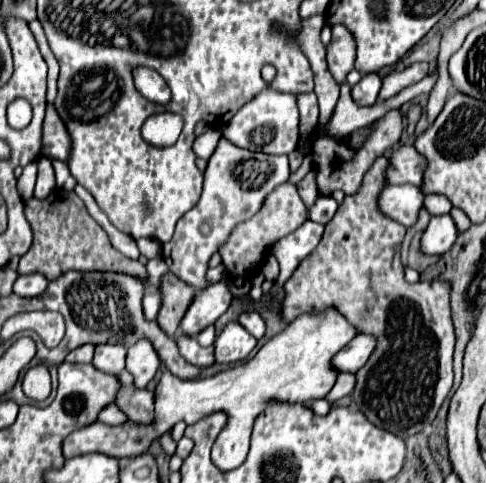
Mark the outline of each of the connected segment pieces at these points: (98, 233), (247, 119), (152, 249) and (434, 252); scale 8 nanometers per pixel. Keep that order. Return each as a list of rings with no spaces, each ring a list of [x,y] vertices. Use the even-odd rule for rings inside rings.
[[[56,188],[44,200],[30,198],[28,202],[24,202],[24,214],[32,226],[34,242],[30,250],[20,258],[18,274],[40,272],[48,280],[56,280],[56,274],[64,274],[68,270],[112,270],[146,280],[144,264],[138,260],[128,260],[112,248],[106,232],[90,218],[84,202],[74,192]]]
[[[266,88],[236,112],[236,116],[224,128],[224,138],[228,138],[240,148],[254,150],[254,152],[290,154],[298,146],[298,138],[300,138],[298,124],[300,124],[300,112],[298,112],[296,96],[278,92],[274,88]]]
[[[140,238],[138,240],[138,248],[146,258],[156,258],[160,256],[160,242],[158,240],[150,240],[150,238]]]
[[[444,214],[444,216],[434,216],[430,218],[430,224],[426,226],[422,240],[420,240],[420,250],[426,256],[440,256],[448,252],[456,240],[456,226],[454,220]]]

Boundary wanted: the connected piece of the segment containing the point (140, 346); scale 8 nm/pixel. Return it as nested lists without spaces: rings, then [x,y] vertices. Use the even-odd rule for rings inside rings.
[[[140,340],[128,348],[126,370],[134,376],[134,384],[137,388],[146,388],[146,384],[154,378],[158,366],[160,366],[160,360],[148,340]]]

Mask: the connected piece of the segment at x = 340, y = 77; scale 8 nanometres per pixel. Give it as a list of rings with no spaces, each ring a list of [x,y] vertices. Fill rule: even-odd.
[[[342,24],[332,26],[332,40],[326,48],[326,60],[328,60],[328,70],[334,76],[334,80],[338,84],[346,82],[346,74],[354,70],[356,40]]]

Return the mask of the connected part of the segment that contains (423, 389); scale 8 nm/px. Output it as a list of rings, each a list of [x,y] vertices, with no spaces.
[[[380,156],[374,160],[372,168],[364,174],[360,192],[346,196],[338,206],[334,218],[326,224],[320,244],[310,252],[294,274],[284,284],[282,300],[282,318],[290,324],[300,314],[324,312],[336,308],[356,330],[358,334],[368,334],[376,338],[376,348],[364,368],[356,374],[354,400],[360,412],[378,428],[384,428],[400,438],[414,436],[432,424],[436,412],[440,410],[444,398],[452,388],[452,352],[454,352],[454,324],[450,316],[450,292],[448,282],[416,282],[410,284],[402,278],[400,262],[400,244],[406,234],[406,228],[378,210],[378,194],[386,186],[384,168],[388,158]]]

